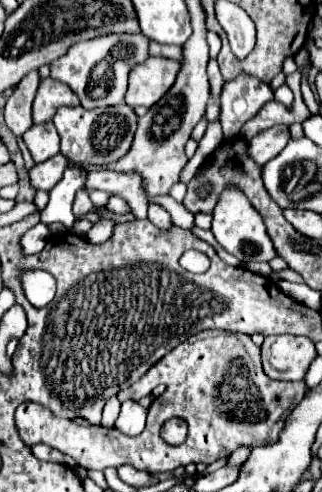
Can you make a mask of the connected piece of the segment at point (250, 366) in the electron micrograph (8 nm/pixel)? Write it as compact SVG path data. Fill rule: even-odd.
M200 331L188 337L168 355L164 355L156 365L152 365L152 369L134 385L120 391L118 399L142 399L150 395L158 383L166 383L168 393L154 397L148 409L146 429L138 437L123 437L114 427L82 427L70 419L52 415L50 409L38 403L28 401L16 409L16 427L26 445L44 443L54 447L74 457L80 467L104 471L106 467L120 467L128 463L138 471L154 475L174 471L176 467L184 467L188 463L210 465L216 459L230 455L240 445L258 447L274 443L280 429L284 427L284 419L292 411L292 401L302 399L306 393L304 381L290 383L270 379L262 371L260 347L256 347L248 335L228 331ZM172 393L186 399L186 403L178 403L178 413L172 409L176 401L168 397ZM172 417L180 417L188 425L186 441L180 445L168 445L160 435L162 425Z

